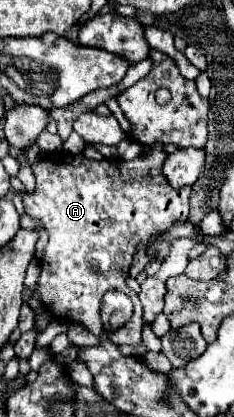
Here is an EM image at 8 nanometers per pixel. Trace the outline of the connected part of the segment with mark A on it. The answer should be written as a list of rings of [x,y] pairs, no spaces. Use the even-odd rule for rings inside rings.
[[[153,143],[143,155],[131,161],[93,161],[61,151],[49,153],[33,165],[37,187],[23,195],[23,205],[25,213],[41,221],[49,235],[49,243],[41,255],[41,275],[35,293],[53,317],[77,323],[95,337],[109,339],[118,346],[141,345],[141,301],[125,283],[133,257],[143,241],[161,235],[175,223],[185,223],[189,215],[191,185],[181,189],[169,187],[163,175],[165,157],[165,147]],[[109,289],[125,291],[135,305],[133,317],[115,331],[107,331],[101,321],[101,297]]]

